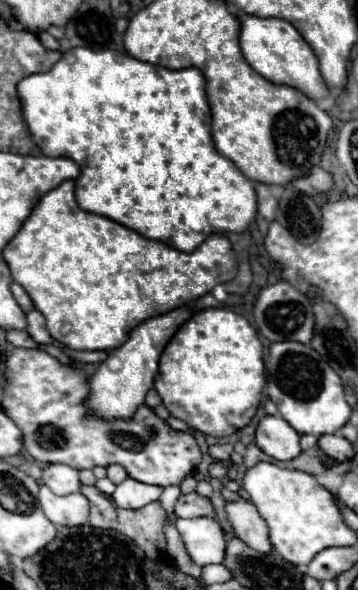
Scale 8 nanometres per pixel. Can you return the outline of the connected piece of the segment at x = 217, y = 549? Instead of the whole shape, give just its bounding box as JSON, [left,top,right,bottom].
[175,518,225,566]

